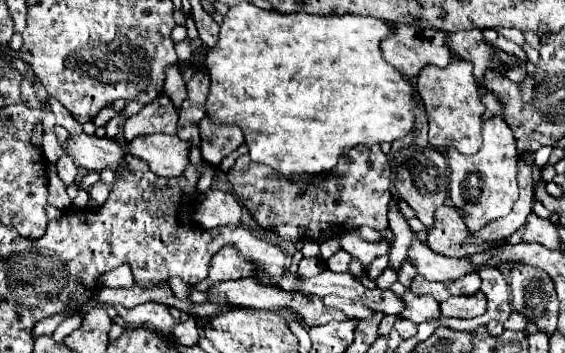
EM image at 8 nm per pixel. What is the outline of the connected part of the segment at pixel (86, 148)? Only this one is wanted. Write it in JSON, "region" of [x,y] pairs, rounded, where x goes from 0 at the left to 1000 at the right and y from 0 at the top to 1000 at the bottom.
{"region":[[[126,382],[108,422],[129,445],[133,467],[143,467],[154,484],[182,484],[196,479],[204,484],[207,473],[218,473],[218,428],[214,416],[189,394],[189,388],[168,388],[168,382]]]}

